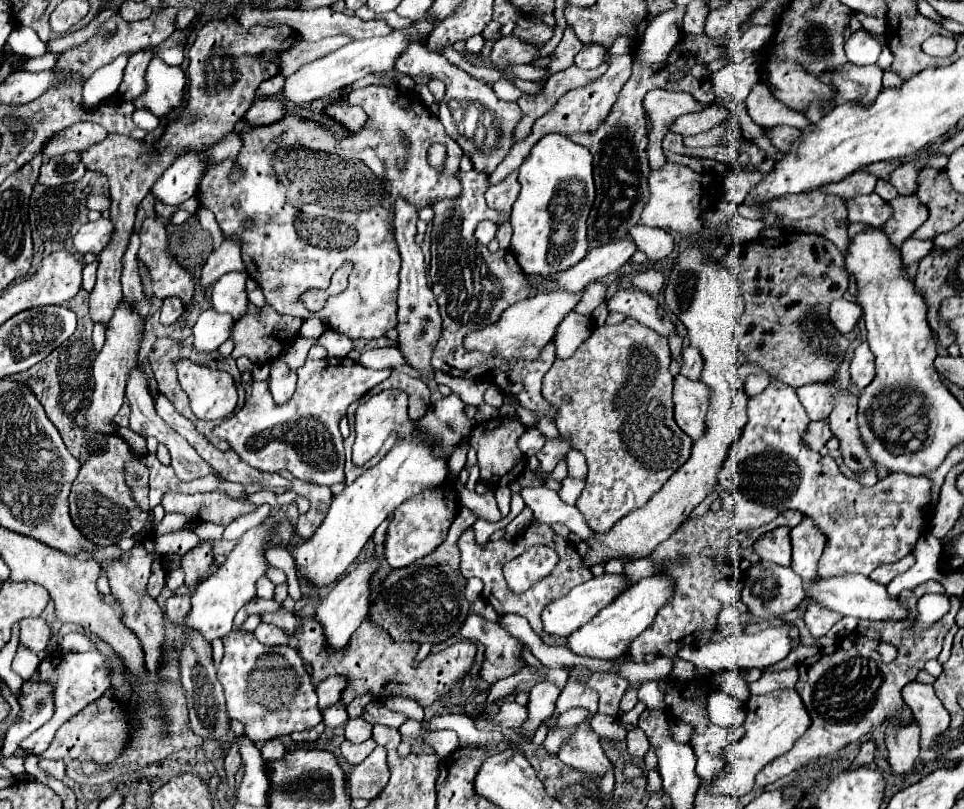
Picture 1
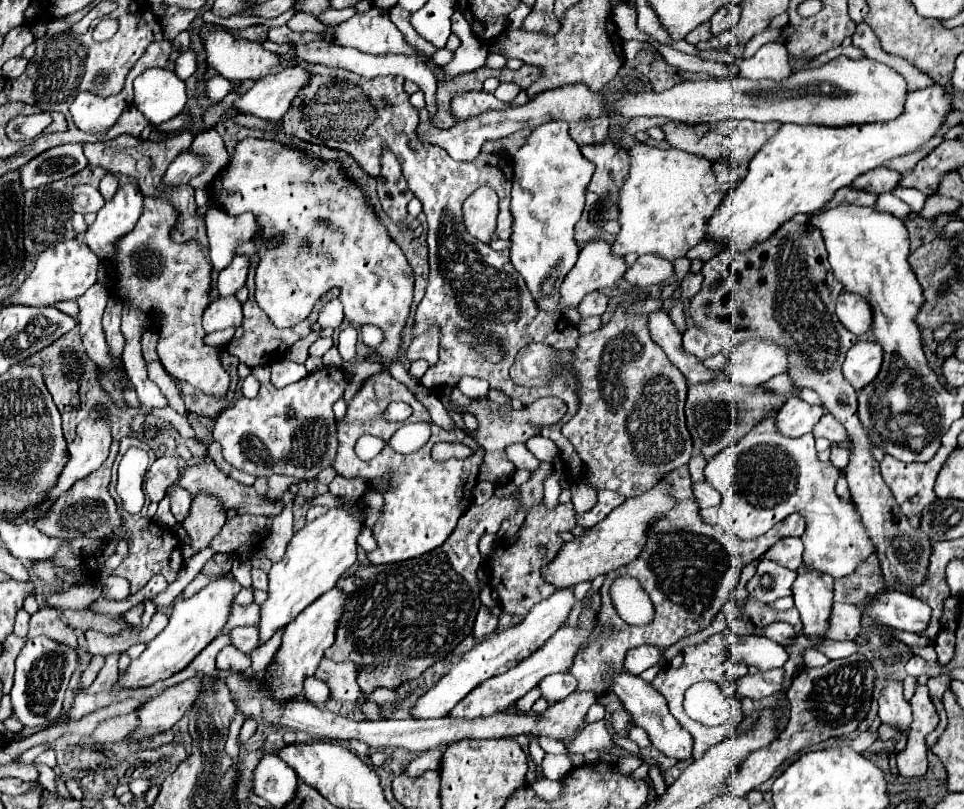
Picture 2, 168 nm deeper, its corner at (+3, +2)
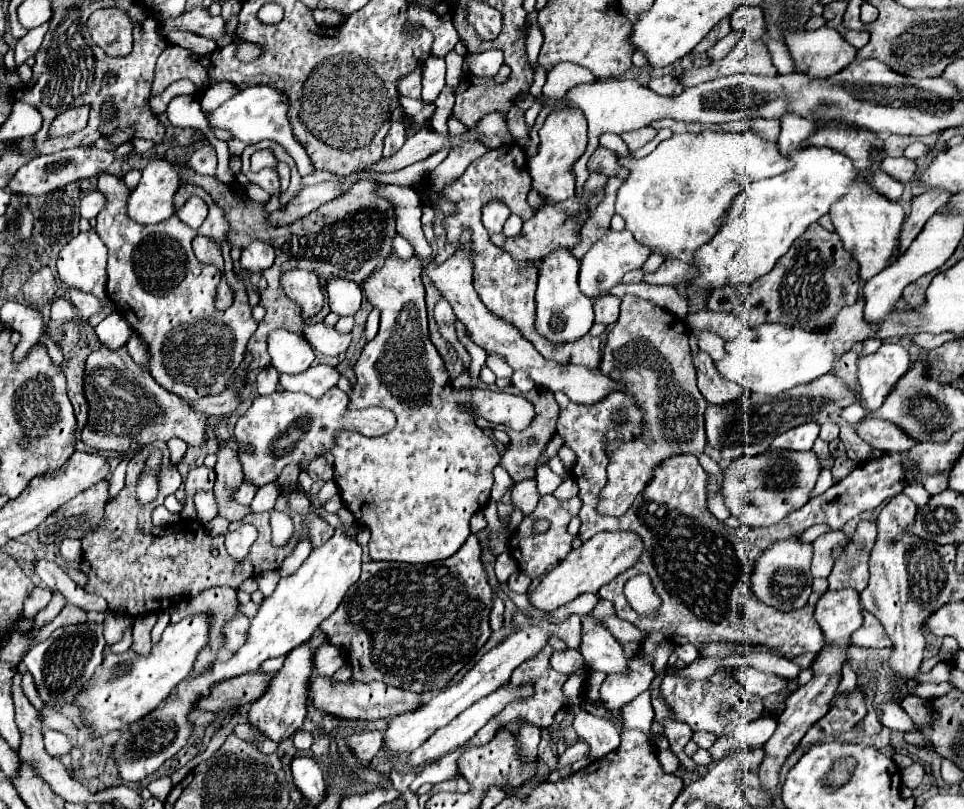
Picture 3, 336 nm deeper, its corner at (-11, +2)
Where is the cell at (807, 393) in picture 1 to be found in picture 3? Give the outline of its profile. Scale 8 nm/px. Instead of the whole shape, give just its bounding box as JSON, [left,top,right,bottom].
[770,423,820,451]

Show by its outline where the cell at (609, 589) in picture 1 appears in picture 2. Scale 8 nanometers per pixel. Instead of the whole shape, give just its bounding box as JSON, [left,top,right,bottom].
[410,589,576,719]

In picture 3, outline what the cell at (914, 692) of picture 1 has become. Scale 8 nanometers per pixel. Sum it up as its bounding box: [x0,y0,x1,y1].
[902,763,924,789]

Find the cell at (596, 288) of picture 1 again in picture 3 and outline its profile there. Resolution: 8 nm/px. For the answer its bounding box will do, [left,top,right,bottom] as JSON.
[594,295,620,325]

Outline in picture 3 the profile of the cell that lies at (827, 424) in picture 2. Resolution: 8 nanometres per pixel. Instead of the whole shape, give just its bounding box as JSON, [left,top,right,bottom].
[856,419,918,451]

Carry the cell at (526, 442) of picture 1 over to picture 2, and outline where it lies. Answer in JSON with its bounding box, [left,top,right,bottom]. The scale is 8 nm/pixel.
[526,435,558,463]

